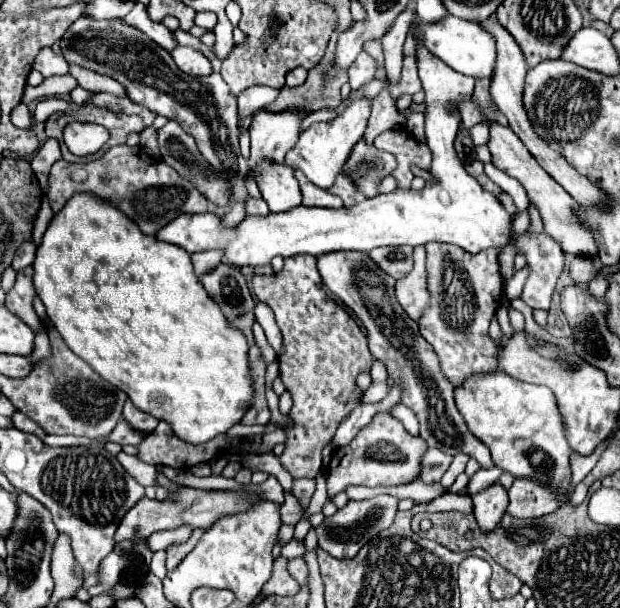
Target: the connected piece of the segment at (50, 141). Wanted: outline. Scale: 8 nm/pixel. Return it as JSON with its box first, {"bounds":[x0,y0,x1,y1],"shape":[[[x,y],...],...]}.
{"bounds":[31,138,61,190],"shape":[[[47,138],[45,144],[37,150],[35,158],[31,160],[31,166],[41,182],[41,188],[45,190],[45,184],[47,184],[47,174],[53,166],[53,162],[57,162],[61,158],[61,150],[59,150],[59,142],[55,138]]]}

